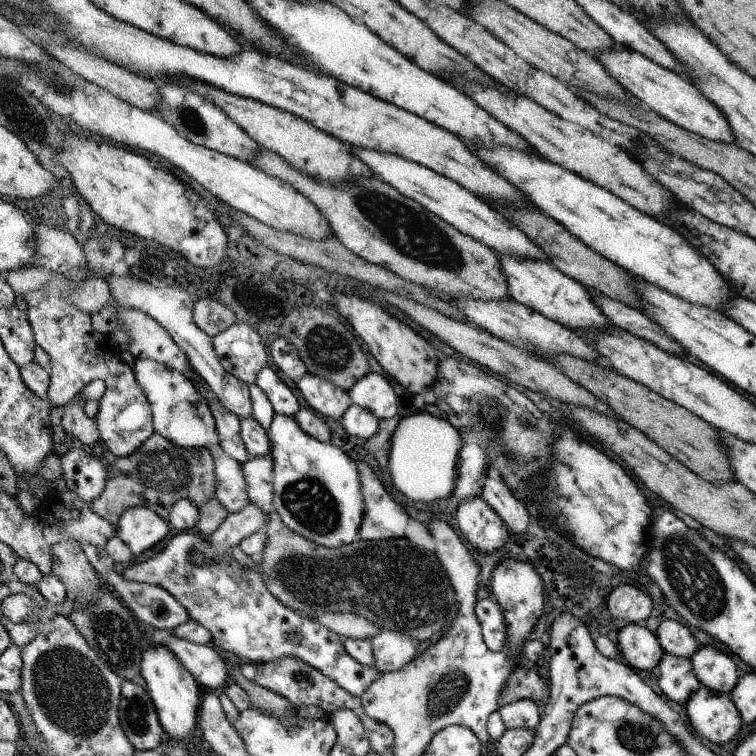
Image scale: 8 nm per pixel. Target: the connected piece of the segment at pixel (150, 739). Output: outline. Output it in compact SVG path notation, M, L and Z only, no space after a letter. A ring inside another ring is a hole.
M132 681L122 684L121 726L138 752L156 749L162 736L156 706L146 691Z

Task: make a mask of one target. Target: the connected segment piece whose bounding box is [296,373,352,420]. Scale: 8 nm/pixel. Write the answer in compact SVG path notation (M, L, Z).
M306 373L296 383L306 404L326 418L340 420L342 414L352 404L348 391L319 376Z

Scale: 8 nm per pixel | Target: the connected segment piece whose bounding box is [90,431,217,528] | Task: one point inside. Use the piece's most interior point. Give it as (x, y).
(159, 473)

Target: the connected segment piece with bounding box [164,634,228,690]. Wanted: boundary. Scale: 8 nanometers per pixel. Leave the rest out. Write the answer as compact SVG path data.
M175 634L168 637L164 643L181 658L182 664L197 678L200 686L212 690L227 686L224 684L228 678L226 664L210 646L192 644L189 640L182 640Z

